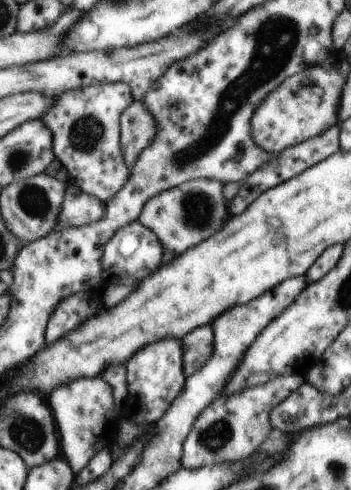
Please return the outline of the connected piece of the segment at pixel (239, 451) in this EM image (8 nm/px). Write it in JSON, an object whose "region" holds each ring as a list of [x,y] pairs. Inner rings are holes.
{"region":[[[278,376],[262,386],[250,386],[234,394],[216,397],[208,404],[208,412],[195,420],[196,432],[187,436],[188,444],[183,444],[182,466],[194,470],[220,462],[238,462],[254,454],[272,432],[271,412],[305,382],[303,376]]]}

